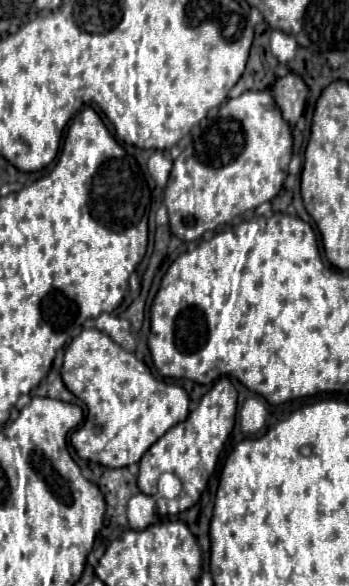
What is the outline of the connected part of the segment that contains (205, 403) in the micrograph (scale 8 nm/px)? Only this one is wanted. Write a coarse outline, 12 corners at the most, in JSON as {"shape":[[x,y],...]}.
{"shape":[[221,378],[189,418],[139,462],[139,490],[157,496],[163,472],[181,478],[166,517],[195,506],[215,472],[237,412]]}

